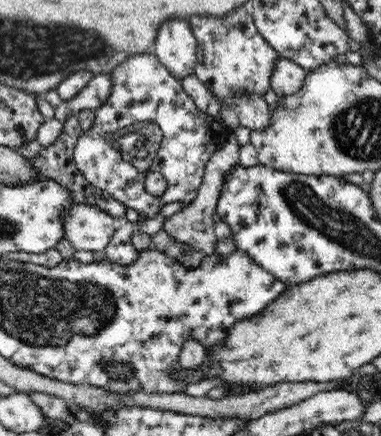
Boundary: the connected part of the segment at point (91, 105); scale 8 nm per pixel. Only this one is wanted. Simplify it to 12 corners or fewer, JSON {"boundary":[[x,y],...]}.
{"boundary":[[99,73],[55,109],[63,120],[97,110],[111,94],[110,73]]}

